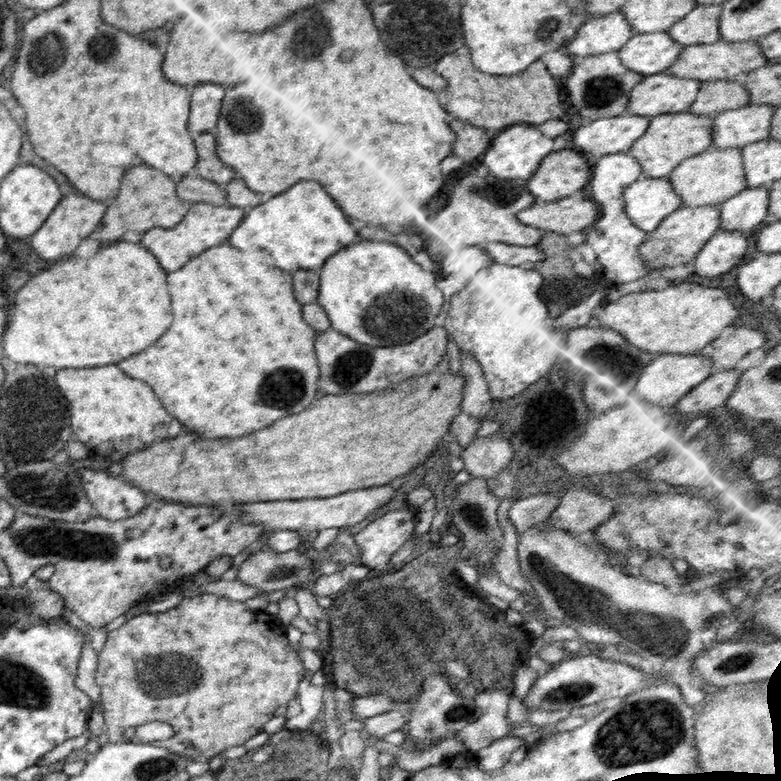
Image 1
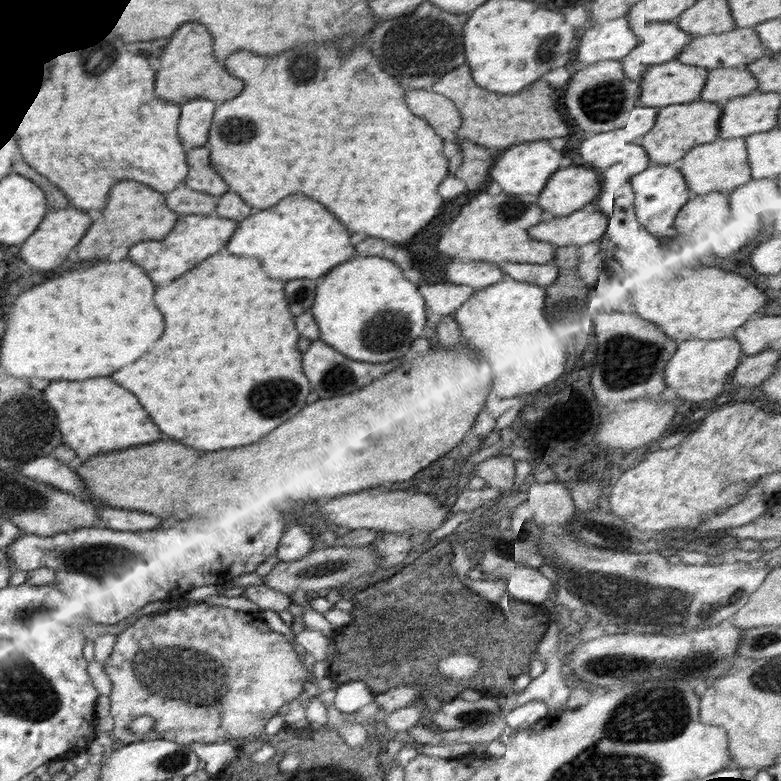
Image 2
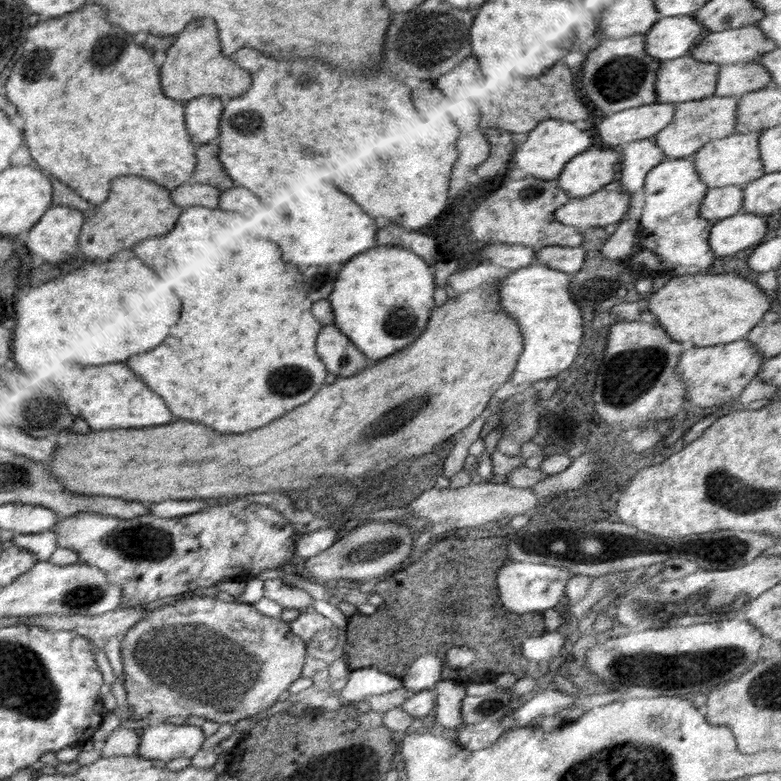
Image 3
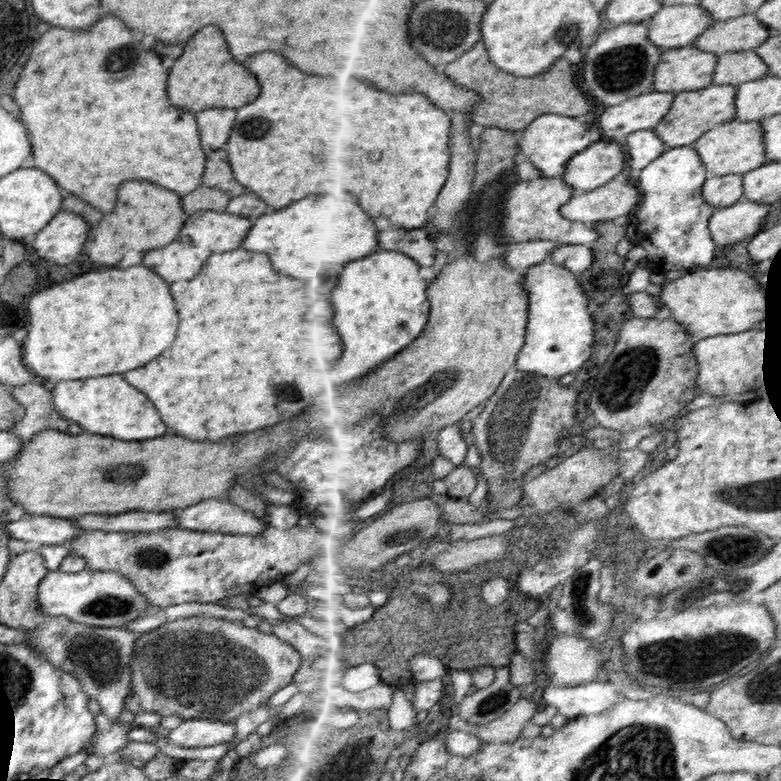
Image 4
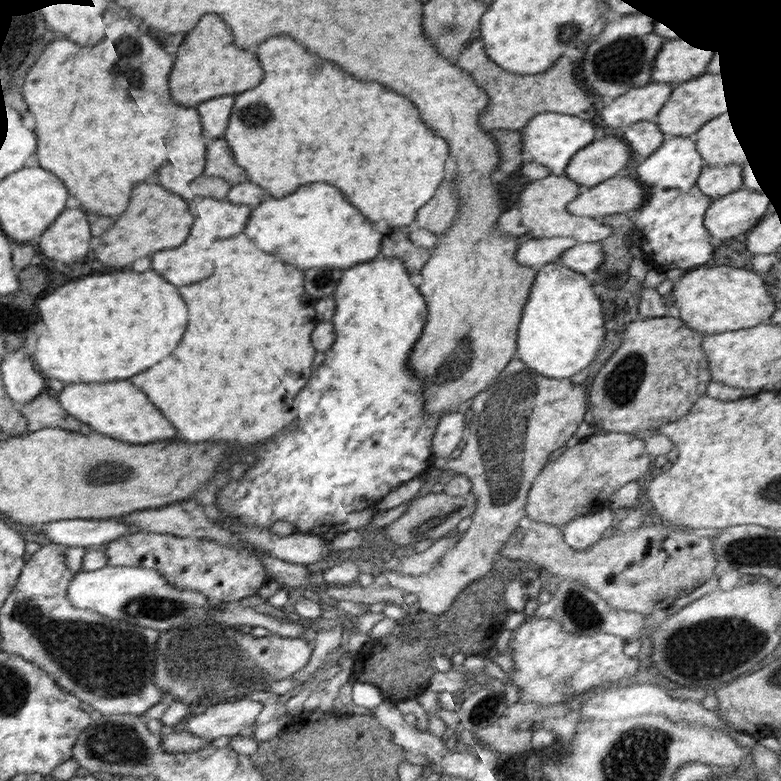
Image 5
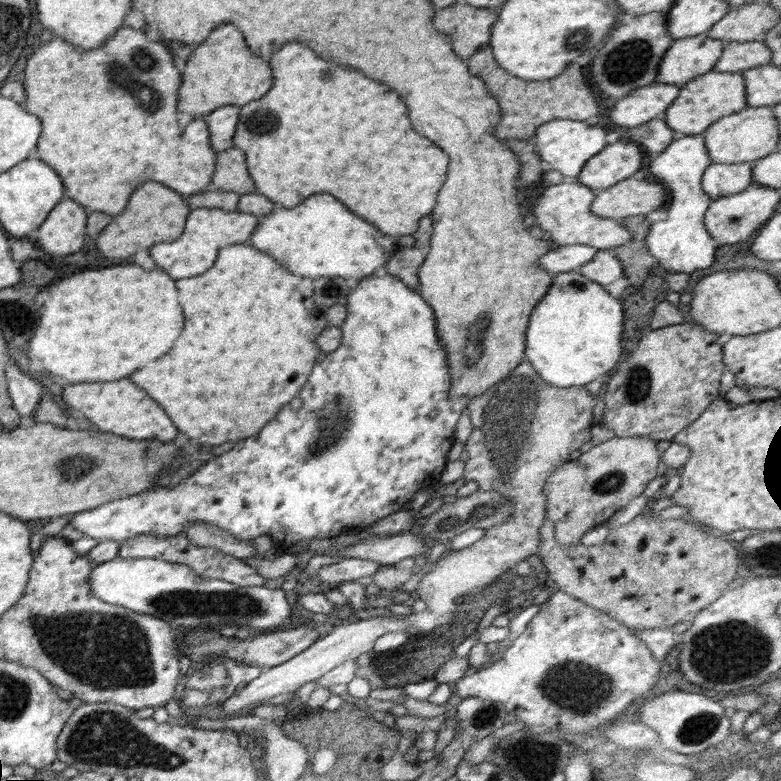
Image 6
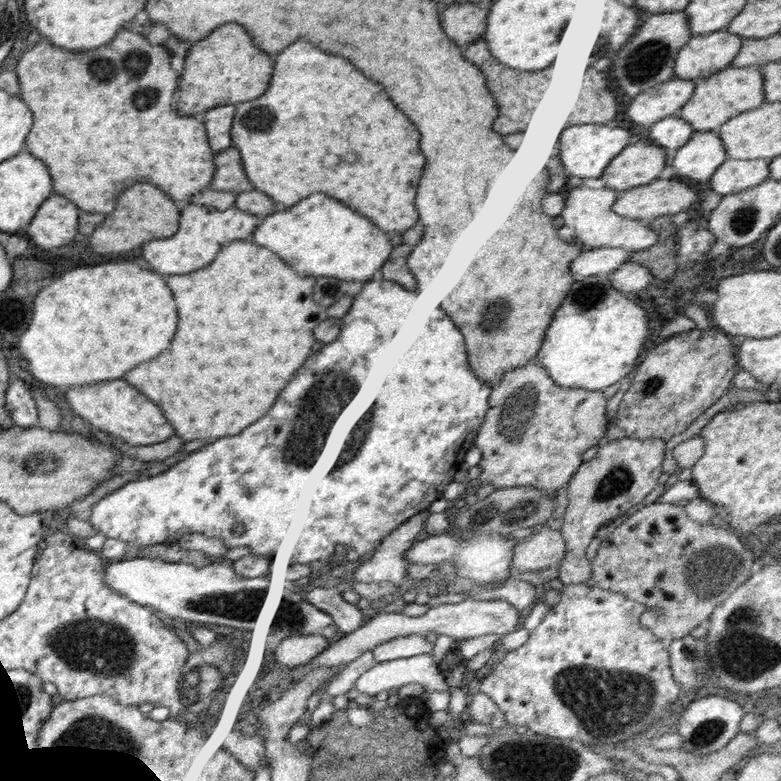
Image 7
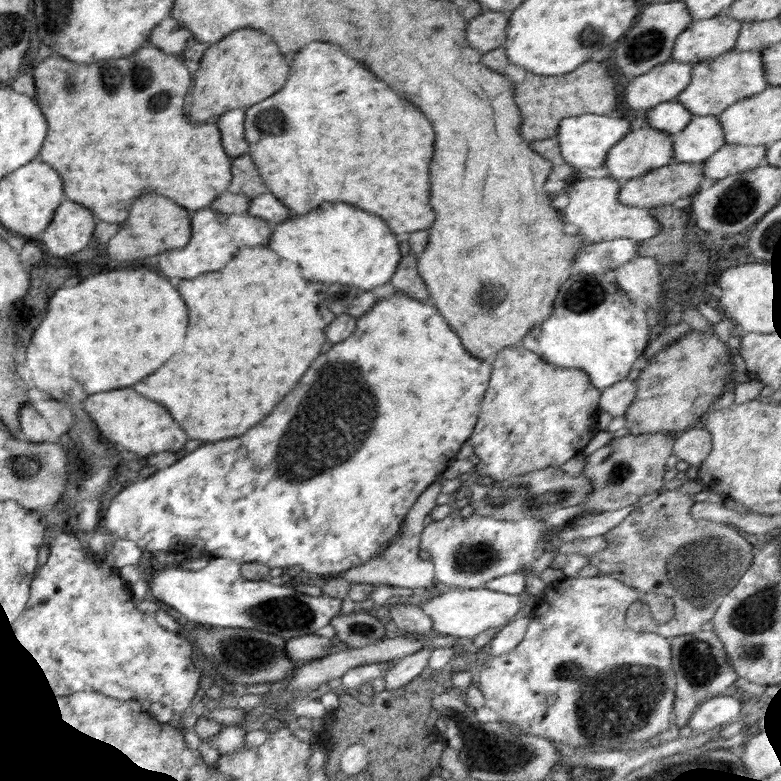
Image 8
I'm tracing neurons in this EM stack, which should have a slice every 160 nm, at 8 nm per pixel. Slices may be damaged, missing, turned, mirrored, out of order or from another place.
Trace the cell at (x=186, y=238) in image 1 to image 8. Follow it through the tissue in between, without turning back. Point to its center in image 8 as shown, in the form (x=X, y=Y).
(x=216, y=238)

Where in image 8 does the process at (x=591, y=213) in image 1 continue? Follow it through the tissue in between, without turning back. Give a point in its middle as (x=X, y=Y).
(x=677, y=180)

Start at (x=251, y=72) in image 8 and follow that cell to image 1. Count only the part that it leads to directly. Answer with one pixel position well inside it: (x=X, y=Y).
(x=195, y=56)

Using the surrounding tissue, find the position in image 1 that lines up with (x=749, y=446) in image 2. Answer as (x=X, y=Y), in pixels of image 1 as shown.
(x=737, y=455)

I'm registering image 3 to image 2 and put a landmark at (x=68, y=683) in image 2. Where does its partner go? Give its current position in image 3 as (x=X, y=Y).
(x=69, y=673)

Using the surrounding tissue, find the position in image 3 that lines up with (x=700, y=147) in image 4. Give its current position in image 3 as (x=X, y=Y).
(x=705, y=150)

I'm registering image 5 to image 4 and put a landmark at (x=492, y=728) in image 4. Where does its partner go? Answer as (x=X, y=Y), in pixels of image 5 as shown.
(x=488, y=727)

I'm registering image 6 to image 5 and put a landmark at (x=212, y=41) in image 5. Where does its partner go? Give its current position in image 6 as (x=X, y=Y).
(x=216, y=49)

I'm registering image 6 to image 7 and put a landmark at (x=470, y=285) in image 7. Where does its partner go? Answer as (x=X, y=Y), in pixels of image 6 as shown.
(x=461, y=280)

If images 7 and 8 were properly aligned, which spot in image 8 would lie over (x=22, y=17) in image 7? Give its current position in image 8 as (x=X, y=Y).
(x=33, y=23)

